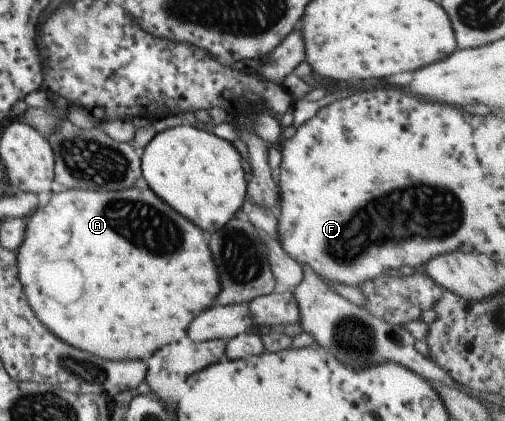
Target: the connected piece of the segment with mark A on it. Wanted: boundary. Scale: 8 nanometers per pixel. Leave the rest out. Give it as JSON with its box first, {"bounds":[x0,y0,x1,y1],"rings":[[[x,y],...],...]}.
{"bounds":[17,186,220,361],"rings":[[[132,186],[125,190],[65,190],[53,194],[50,200],[34,210],[25,224],[25,230],[17,255],[17,278],[21,283],[23,294],[26,296],[28,305],[32,308],[34,315],[39,319],[47,330],[50,330],[59,340],[78,347],[86,353],[98,356],[105,360],[122,361],[140,360],[146,361],[152,353],[162,350],[162,347],[172,345],[174,341],[182,339],[188,327],[188,321],[204,311],[208,305],[212,305],[220,291],[220,281],[214,263],[210,261],[208,243],[204,241],[204,235],[198,227],[194,227],[189,219],[183,218],[177,211],[166,205],[152,190],[146,187]]]}

